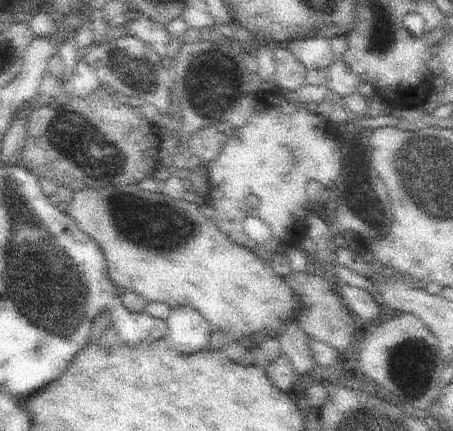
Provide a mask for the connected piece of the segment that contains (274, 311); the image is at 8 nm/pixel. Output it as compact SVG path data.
M86 187L86 189L78 189L74 195L72 195L72 201L66 209L66 213L74 219L74 223L78 225L80 231L84 231L88 237L92 237L98 247L104 251L104 257L108 261L108 275L110 275L110 283L116 283L112 285L116 291L134 291L138 293L142 299L146 299L148 303L166 303L168 307L192 307L196 311L200 311L200 315L218 331L222 331L230 341L240 341L240 339L254 339L256 333L264 331L266 337L264 339L278 339L282 335L282 331L286 329L286 323L296 323L302 331L306 331L312 339L318 339L320 343L326 343L338 351L348 351L350 347L356 345L356 337L360 337L362 333L356 333L358 327L354 325L354 321L350 319L350 309L346 307L344 299L340 297L340 293L334 289L336 283L332 279L330 273L324 273L324 275L308 275L308 273L296 273L292 271L286 279L282 275L278 275L270 263L266 263L260 255L256 255L254 251L250 251L248 247L242 247L240 243L232 241L224 231L220 231L220 227L212 221L212 219L206 219L200 211L200 207L196 203L186 203L186 201L176 201L172 199L170 195L166 195L164 191L156 191L156 193L148 193L144 191L142 187L108 187L108 189L98 189L94 191L92 187Z

